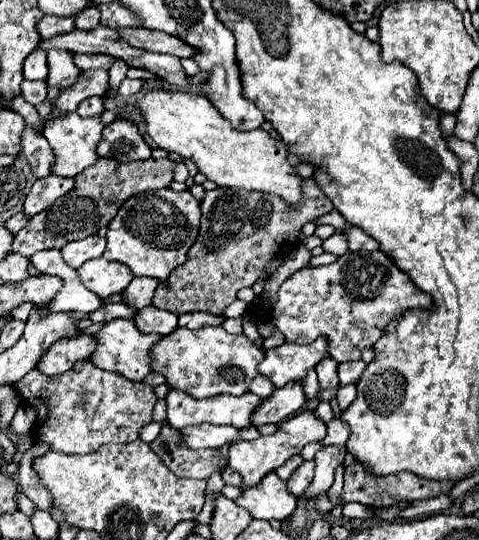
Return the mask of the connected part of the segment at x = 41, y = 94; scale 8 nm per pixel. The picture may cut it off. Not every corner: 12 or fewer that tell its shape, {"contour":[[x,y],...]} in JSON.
{"contour":[[23,80],[21,96],[37,106],[47,98],[47,84]]}

